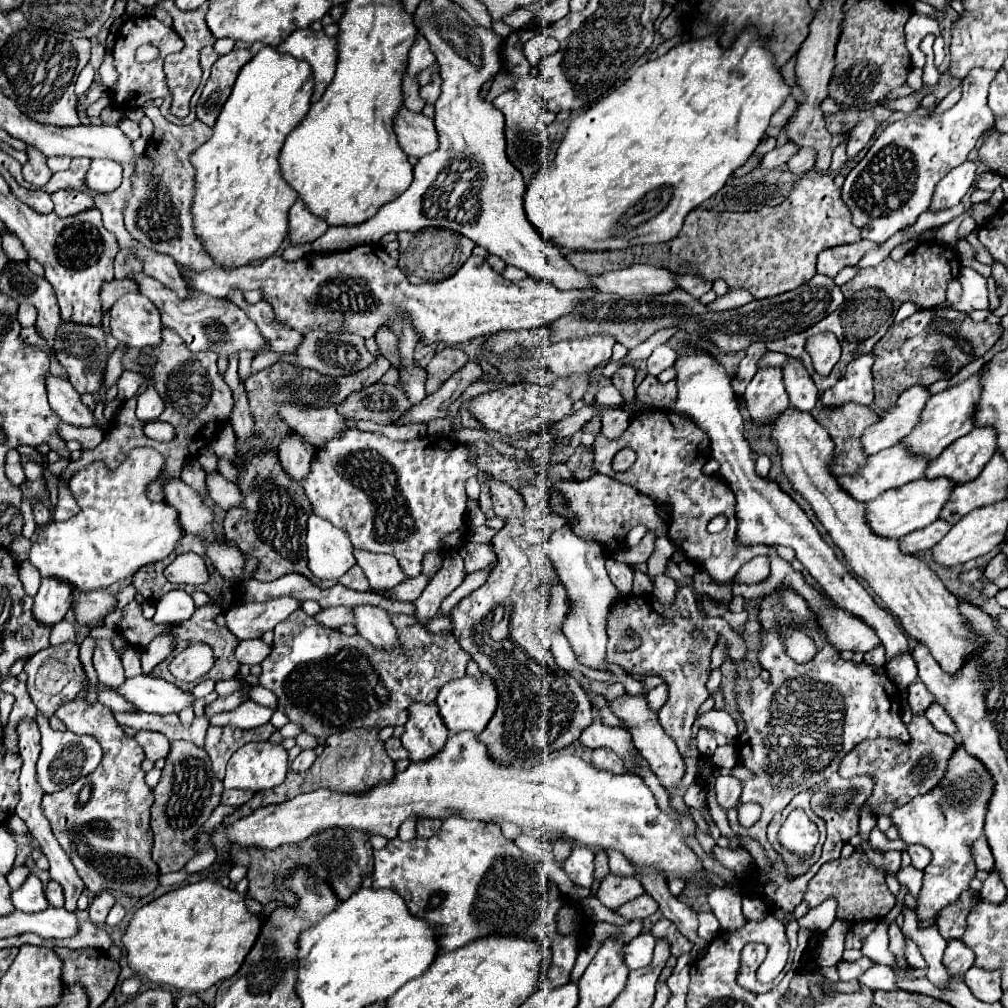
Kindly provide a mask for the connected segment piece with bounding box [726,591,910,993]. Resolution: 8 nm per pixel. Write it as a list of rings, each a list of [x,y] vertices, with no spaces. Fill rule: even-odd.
[[[774,591],[772,595],[764,597],[760,603],[758,623],[760,623],[760,635],[762,635],[762,649],[758,651],[758,663],[762,665],[762,669],[770,673],[770,679],[768,681],[738,679],[734,685],[734,697],[736,697],[738,711],[744,719],[744,731],[736,739],[738,763],[754,773],[754,779],[742,783],[742,793],[738,797],[738,803],[756,801],[762,805],[764,811],[762,811],[760,821],[750,829],[744,829],[738,825],[736,807],[730,809],[726,815],[728,815],[728,823],[732,831],[742,839],[756,839],[770,859],[768,861],[770,871],[768,873],[762,869],[752,871],[748,877],[742,879],[740,893],[758,895],[760,899],[766,897],[768,893],[774,893],[774,905],[770,905],[770,911],[784,911],[788,919],[785,927],[790,944],[790,955],[784,971],[776,977],[776,981],[760,983],[756,979],[756,971],[768,953],[766,945],[750,943],[742,951],[742,971],[738,975],[738,983],[750,991],[764,993],[764,991],[770,991],[774,985],[778,985],[792,966],[792,955],[796,949],[796,933],[798,933],[798,923],[792,913],[796,905],[804,899],[808,881],[816,875],[820,865],[824,865],[826,861],[838,859],[842,845],[848,843],[850,837],[858,833],[858,813],[866,797],[874,789],[872,777],[842,779],[838,775],[838,765],[842,757],[850,753],[850,749],[854,749],[854,745],[858,745],[864,739],[888,737],[888,739],[906,743],[910,741],[910,735],[904,723],[900,721],[900,693],[896,685],[890,681],[890,677],[886,675],[886,669],[876,669],[864,663],[844,661],[840,653],[826,641],[818,615],[810,609],[810,605],[806,605],[806,601],[800,595],[794,595],[794,593],[784,595],[784,591]],[[788,621],[802,625],[802,629],[808,635],[818,639],[818,655],[806,665],[798,665],[784,653],[784,645],[780,641],[780,627]],[[840,787],[858,789],[858,795],[854,797],[852,807],[848,807],[848,811],[844,811],[842,815],[822,807],[822,799],[826,799],[828,791],[838,791]],[[802,791],[812,791],[810,807],[820,819],[824,819],[828,837],[826,837],[826,845],[822,847],[820,861],[810,867],[812,875],[790,879],[781,858],[766,841],[766,827],[772,821],[772,817],[778,811],[782,811],[796,793],[802,793]]]

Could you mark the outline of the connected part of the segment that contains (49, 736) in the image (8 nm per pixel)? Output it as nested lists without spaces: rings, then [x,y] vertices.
[[[38,713],[36,721],[38,721],[40,733],[42,733],[42,753],[40,753],[40,759],[36,765],[38,767],[38,783],[42,785],[42,789],[46,793],[62,791],[98,767],[98,763],[102,761],[102,747],[98,745],[98,741],[94,737],[76,735],[70,731],[58,733],[48,725],[48,719],[42,717],[42,713]]]

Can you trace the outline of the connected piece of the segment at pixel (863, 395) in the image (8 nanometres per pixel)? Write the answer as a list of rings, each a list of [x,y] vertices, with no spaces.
[[[860,355],[856,357],[844,377],[830,387],[828,391],[822,393],[822,403],[824,405],[840,405],[840,403],[860,403],[860,405],[870,405],[874,399],[872,393],[872,363],[874,363],[874,355]]]

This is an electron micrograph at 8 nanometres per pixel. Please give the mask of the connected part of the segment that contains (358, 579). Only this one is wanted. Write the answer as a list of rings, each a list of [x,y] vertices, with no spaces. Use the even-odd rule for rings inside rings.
[[[357,564],[354,565],[347,573],[339,578],[339,583],[342,585],[360,592],[373,592],[374,589],[368,585],[366,575]]]

